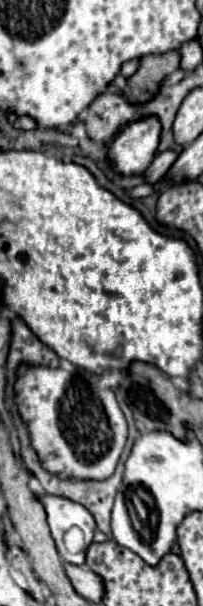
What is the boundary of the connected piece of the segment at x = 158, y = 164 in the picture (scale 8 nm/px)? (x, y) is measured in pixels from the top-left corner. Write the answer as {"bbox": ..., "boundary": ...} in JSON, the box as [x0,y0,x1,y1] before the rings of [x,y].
{"bbox":[145,149,179,183],"boundary":[[[167,149],[167,151],[159,153],[159,155],[153,159],[153,163],[149,165],[149,169],[145,171],[145,181],[147,181],[147,183],[155,183],[155,181],[163,179],[165,173],[169,171],[169,167],[175,163],[177,157],[179,157],[179,153],[173,151],[173,149]]]}

